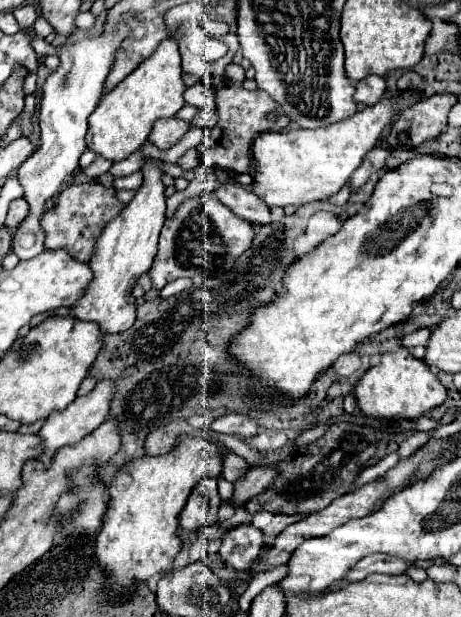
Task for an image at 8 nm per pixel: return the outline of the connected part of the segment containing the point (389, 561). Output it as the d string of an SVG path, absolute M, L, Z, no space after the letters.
M366 555L366 559L360 559L352 569L350 569L350 575L346 575L346 579L340 579L338 583L332 583L330 589L326 591L336 591L338 587L346 585L346 583L356 583L358 579L366 579L366 575L372 575L372 573L392 573L392 575L400 575L408 569L408 561L400 561L400 559L394 559L390 555Z

